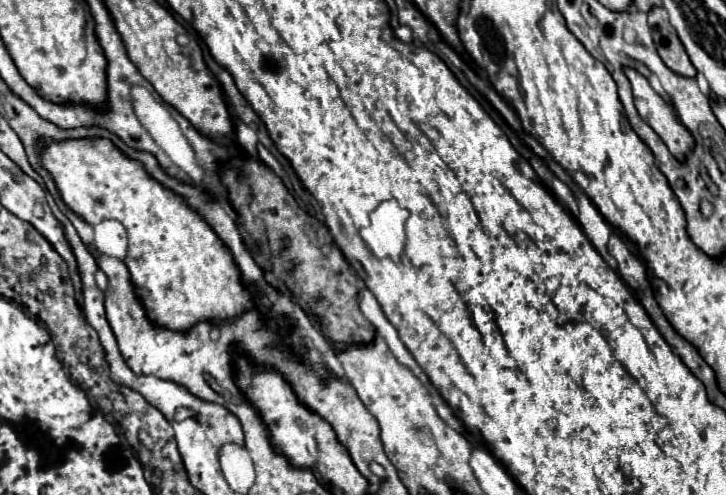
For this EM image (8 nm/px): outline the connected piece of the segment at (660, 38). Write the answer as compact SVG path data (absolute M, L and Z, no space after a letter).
M652 7L648 11L648 25L654 37L654 45L658 49L658 55L662 61L676 73L684 77L694 77L696 69L690 63L690 57L686 55L686 49L682 49L682 41L678 41L678 35L674 33L674 27L670 25L666 17L666 9Z

